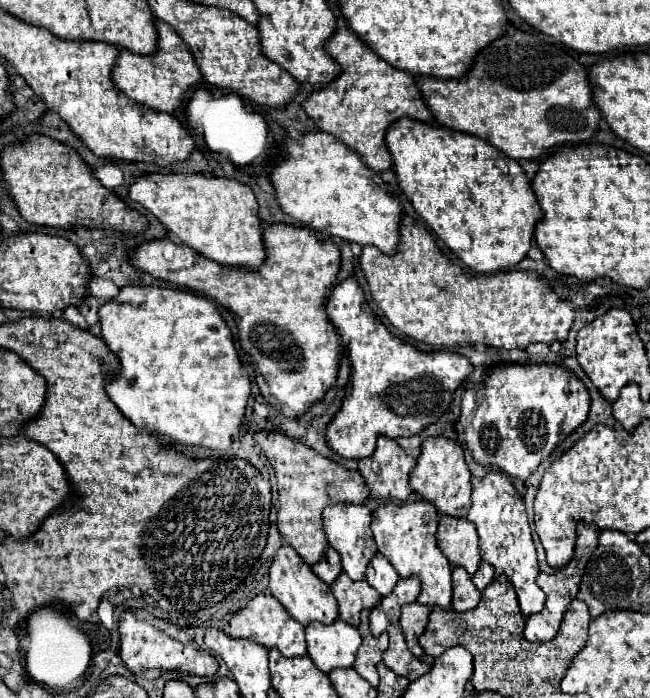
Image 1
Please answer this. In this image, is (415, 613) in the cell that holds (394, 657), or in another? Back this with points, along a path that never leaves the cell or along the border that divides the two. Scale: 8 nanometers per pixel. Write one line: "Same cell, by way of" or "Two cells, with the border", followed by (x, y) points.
Two cells, with the border (399, 624), (402, 633), (404, 634), (408, 649), (410, 649), (414, 657), (421, 659)

